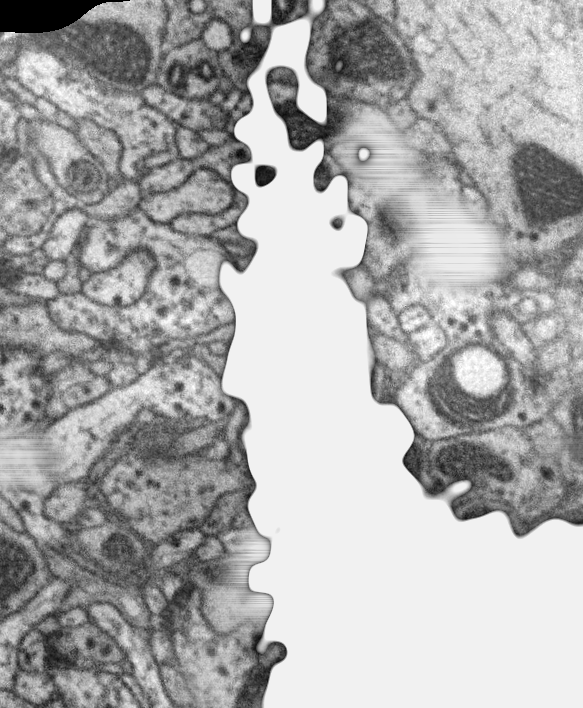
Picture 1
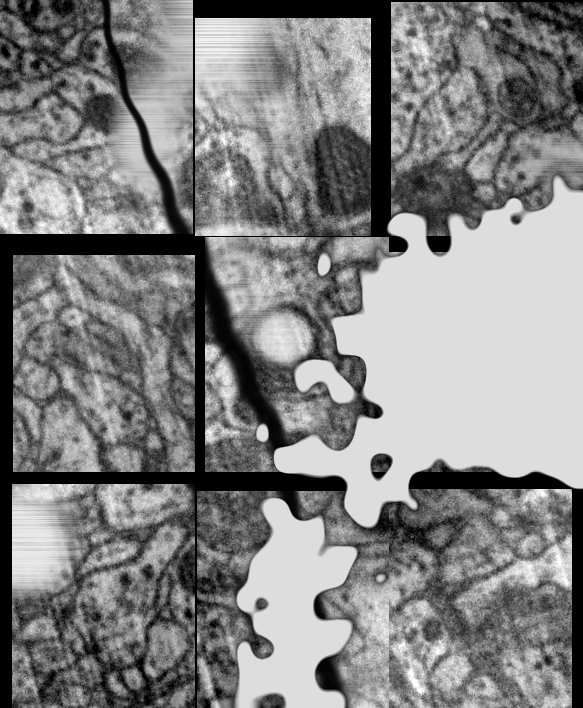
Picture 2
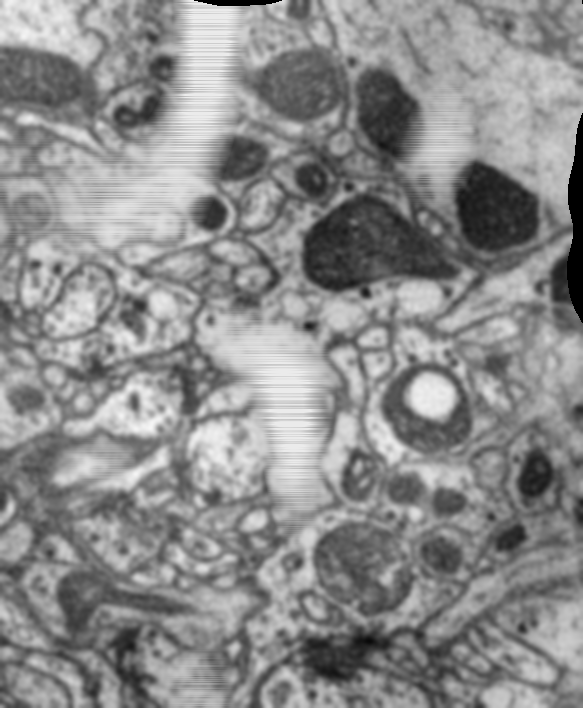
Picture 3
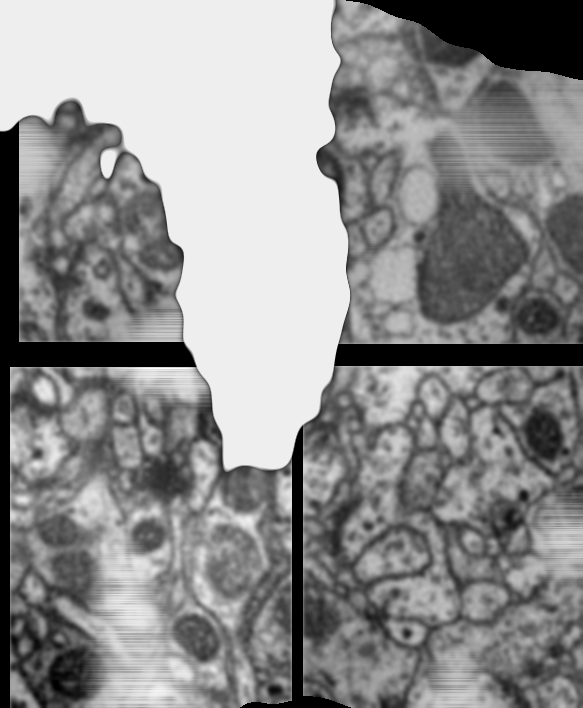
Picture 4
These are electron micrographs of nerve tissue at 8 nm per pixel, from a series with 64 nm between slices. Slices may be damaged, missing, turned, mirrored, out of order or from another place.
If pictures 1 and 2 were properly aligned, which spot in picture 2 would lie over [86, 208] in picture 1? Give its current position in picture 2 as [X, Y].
[517, 129]

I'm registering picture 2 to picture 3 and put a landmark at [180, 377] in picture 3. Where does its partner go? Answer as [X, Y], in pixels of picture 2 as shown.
[76, 522]

